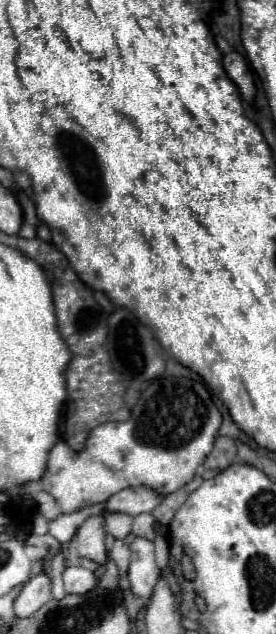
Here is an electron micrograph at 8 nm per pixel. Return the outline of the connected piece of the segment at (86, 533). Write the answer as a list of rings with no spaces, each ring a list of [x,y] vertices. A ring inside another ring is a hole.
[[[92,515],[82,523],[82,527],[78,529],[78,533],[74,537],[80,557],[88,557],[96,563],[106,561],[102,557],[102,527],[104,527],[102,515]]]

